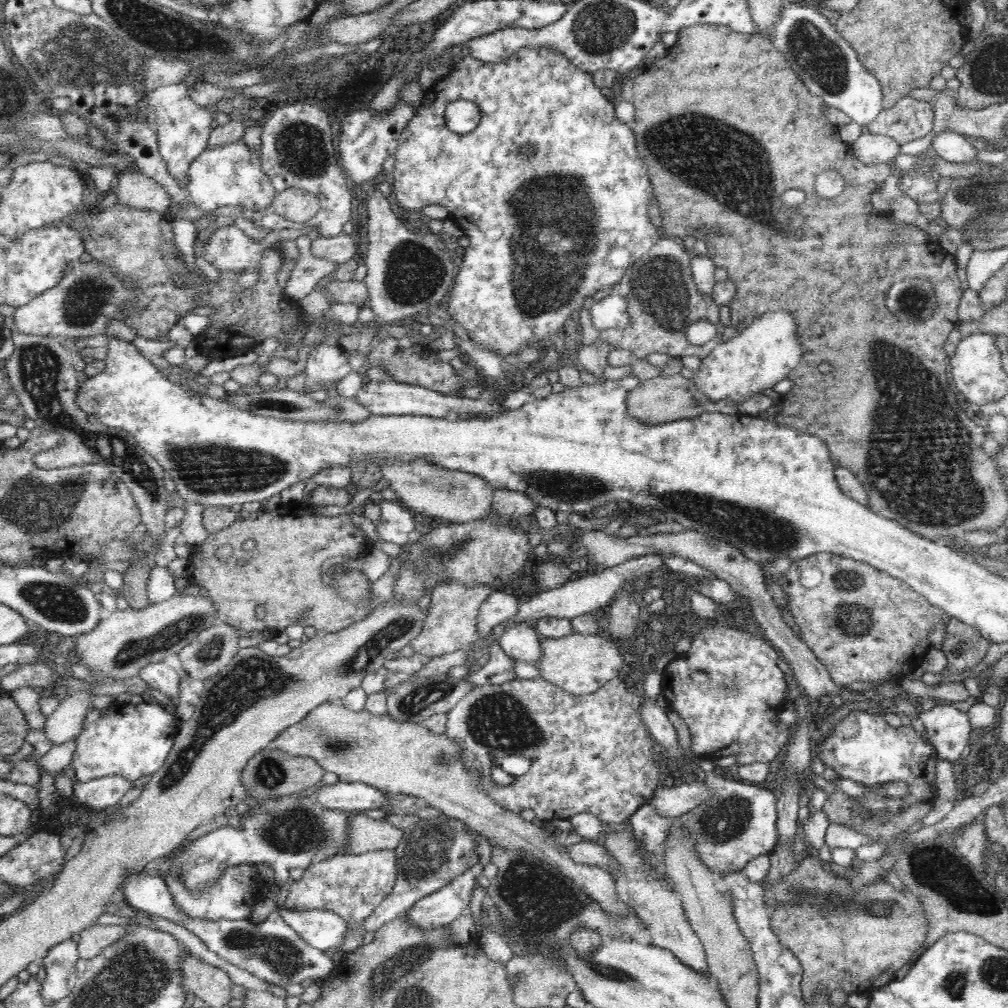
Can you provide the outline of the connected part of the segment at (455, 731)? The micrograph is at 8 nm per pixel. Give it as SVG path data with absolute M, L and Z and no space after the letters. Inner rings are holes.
M515 679L502 685L487 685L475 688L468 694L465 694L464 698L460 700L459 703L456 703L456 706L452 708L450 712L447 712L446 735L450 736L452 742L456 743L456 747L461 750L462 754L460 759L467 765L467 768L470 768L468 772L476 776L476 780L479 780L480 788L483 788L484 793L486 793L490 799L500 804L500 807L504 808L504 811L520 813L521 810L529 808L533 810L535 816L541 820L552 820L554 818L569 819L576 813L588 812L601 819L605 825L610 822L614 822L614 824L626 822L641 806L651 802L655 793L654 788L658 788L658 774L660 774L660 768L658 768L658 764L654 762L654 756L656 756L656 754L652 752L654 740L648 736L646 725L642 724L642 717L636 714L638 708L642 708L640 697L633 692L628 693L630 690L626 687L626 684L619 679L610 680L610 682L600 688L600 690L584 695L568 695L566 692L557 691L556 688L556 686L548 682L538 679ZM510 755L524 756L524 758L530 760L530 770L523 774L516 775L515 781L513 781L510 786L499 787L490 779L490 768L492 768L492 765L498 765L502 758Z

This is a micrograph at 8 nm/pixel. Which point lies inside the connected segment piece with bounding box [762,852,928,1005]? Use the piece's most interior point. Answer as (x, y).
(854, 939)

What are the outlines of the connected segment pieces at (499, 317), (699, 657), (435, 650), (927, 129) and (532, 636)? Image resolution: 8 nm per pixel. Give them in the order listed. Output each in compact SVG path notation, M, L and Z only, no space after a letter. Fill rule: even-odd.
M522 47L514 56L509 56L508 60L505 60L504 63L500 64L488 64L472 61L471 58L466 56L460 64L458 64L458 70L456 70L456 74L452 74L452 76L448 76L446 74L446 78L438 81L436 84L433 84L430 88L425 92L425 98L423 103L416 109L415 115L412 116L411 120L407 124L407 127L401 132L399 136L399 145L397 146L395 152L395 160L394 163L394 171L392 172L392 180L393 180L393 194L395 194L396 200L404 206L404 209L408 209L408 211L419 211L421 212L425 206L428 205L440 205L448 210L447 218L455 222L464 235L469 238L469 246L467 246L463 253L462 263L459 266L459 271L457 276L455 277L455 282L452 284L451 292L449 292L449 300L445 305L445 308L448 313L450 313L451 322L457 322L464 330L466 331L467 338L473 348L477 351L488 352L492 355L500 357L501 360L505 356L510 355L518 355L523 350L526 350L530 347L541 346L542 344L549 343L554 337L558 337L562 332L564 332L564 328L566 326L567 320L571 318L574 312L580 313L580 311L586 307L590 306L592 303L592 298L594 294L600 292L605 286L611 287L615 286L617 288L621 278L626 270L622 268L614 268L614 266L610 266L610 262L608 262L608 258L606 258L606 230L617 230L619 232L630 232L632 234L632 240L634 240L634 244L636 244L636 252L630 256L632 258L632 262L636 262L641 256L644 256L655 244L656 241L661 237L661 229L659 227L654 226L650 221L650 217L648 217L648 211L650 210L650 206L653 202L653 186L651 180L649 179L649 170L648 167L645 166L644 159L641 158L639 152L637 151L637 144L635 141L635 134L631 129L631 124L626 126L626 123L621 122L614 114L614 102L610 104L602 94L600 94L601 90L598 90L598 87L594 85L592 81L592 74L590 72L581 72L579 68L575 68L565 58L561 56L561 54L556 54L555 52L551 52L548 48L534 48L534 47ZM457 100L468 100L476 105L481 110L481 121L478 123L478 126L472 130L472 132L468 132L468 134L458 134L452 132L448 128L448 125L445 121L445 110L448 108L448 105L451 102Z
M709 623L700 630L686 654L678 654L662 674L662 693L668 706L684 719L690 734L692 752L704 758L716 759L737 756L737 764L763 762L774 765L774 758L786 746L790 730L778 719L783 710L784 698L790 690L784 673L778 667L780 652L764 638L744 631L738 625L723 626Z
M440 580L432 592L432 600L429 613L424 621L420 634L411 642L414 653L427 656L430 659L435 656L452 654L456 651L464 651L466 656L474 652L474 643L478 640L478 615L482 603L486 600L490 590L483 584L461 584L455 580Z
M908 95L892 108L880 111L865 131L890 137L901 145L928 136L933 131L934 123L935 112L931 103Z
M513 618L502 622L504 632L498 640L502 650L510 658L534 664L540 660L540 635L534 625L526 622L515 622Z

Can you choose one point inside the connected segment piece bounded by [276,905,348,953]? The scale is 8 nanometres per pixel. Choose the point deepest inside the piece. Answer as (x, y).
(324, 930)

